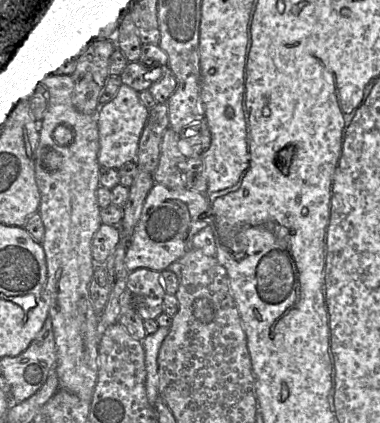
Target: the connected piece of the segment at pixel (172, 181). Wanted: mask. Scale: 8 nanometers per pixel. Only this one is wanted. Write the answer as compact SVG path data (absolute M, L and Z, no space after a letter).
M170 127L164 131L159 163L153 173L156 183L173 190L186 188L183 173L179 168L179 162L185 159L179 149L179 140L183 134L183 131L178 134Z

